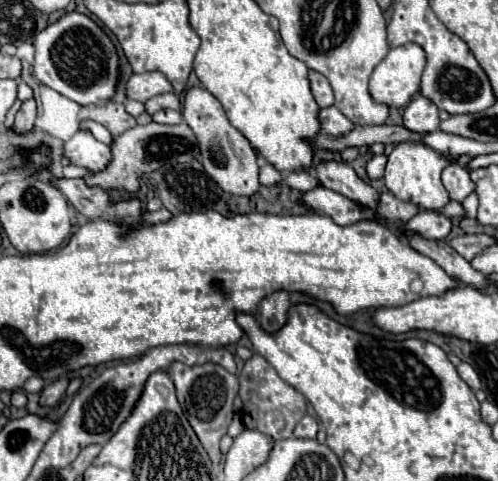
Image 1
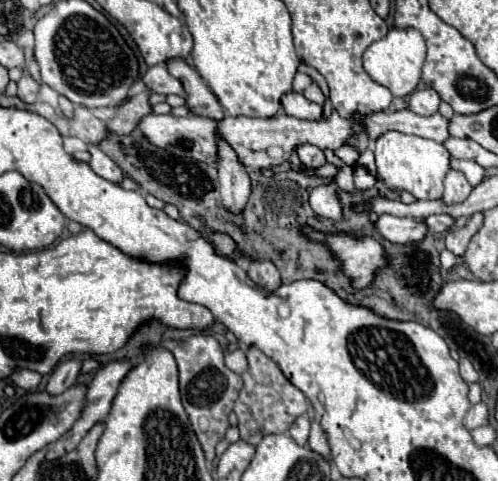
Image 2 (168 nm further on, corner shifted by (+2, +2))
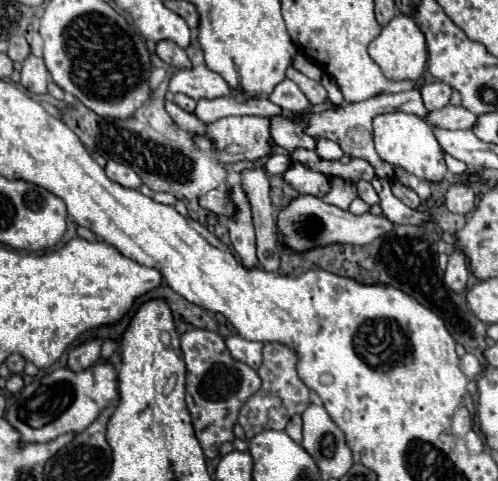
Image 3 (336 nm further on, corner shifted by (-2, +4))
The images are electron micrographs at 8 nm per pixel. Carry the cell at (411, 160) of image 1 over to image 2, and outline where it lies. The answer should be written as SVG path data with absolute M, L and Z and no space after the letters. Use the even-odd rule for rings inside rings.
M388 131L376 141L376 173L378 179L392 191L408 191L416 199L440 199L442 181L450 169L450 153L442 143L432 139L422 139L416 135L404 135L398 131Z

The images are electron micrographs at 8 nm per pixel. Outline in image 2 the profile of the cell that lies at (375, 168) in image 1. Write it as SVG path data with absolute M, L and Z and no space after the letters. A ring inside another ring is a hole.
M356 163L356 165L352 165L352 169L354 169L354 185L360 191L366 191L366 189L374 187L374 183L378 181L376 175L372 175L364 165L358 165Z

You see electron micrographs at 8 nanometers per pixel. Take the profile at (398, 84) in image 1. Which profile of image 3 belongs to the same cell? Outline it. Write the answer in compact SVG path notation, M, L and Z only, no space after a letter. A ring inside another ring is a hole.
M396 15L386 27L382 27L382 33L370 43L368 51L370 51L370 57L382 69L384 77L394 79L394 81L418 79L424 73L426 59L428 59L424 35L422 35L420 27L416 25L416 21L412 17L408 17L408 15Z

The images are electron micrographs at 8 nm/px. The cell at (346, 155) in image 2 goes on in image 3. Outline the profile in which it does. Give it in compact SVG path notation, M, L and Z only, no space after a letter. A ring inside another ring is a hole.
M316 139L316 149L314 149L322 159L340 159L344 155L344 151L340 149L340 145L336 145L336 141L328 141L328 139Z

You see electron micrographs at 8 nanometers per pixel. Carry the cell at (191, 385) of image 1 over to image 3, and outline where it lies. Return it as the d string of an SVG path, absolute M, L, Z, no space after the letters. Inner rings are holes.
M190 329L180 337L180 345L186 361L186 405L192 415L192 425L204 449L204 455L214 459L222 443L234 441L232 429L238 419L238 411L244 405L244 401L260 389L262 381L252 367L232 359L224 339L214 331Z

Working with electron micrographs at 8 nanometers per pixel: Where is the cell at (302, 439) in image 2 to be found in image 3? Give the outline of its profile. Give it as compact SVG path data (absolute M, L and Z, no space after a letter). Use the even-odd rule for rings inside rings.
M296 415L296 417L292 417L288 421L286 433L292 437L292 441L296 441L296 443L302 441L302 419L300 419L300 415Z

